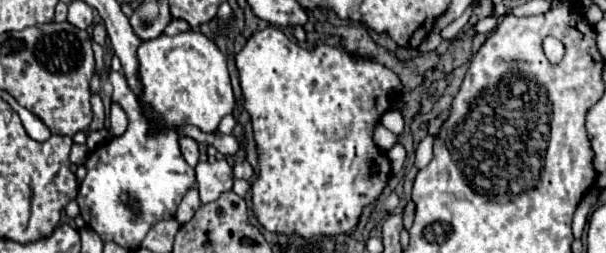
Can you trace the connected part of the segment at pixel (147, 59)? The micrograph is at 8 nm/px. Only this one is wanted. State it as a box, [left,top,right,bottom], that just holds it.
[137,32,235,132]

